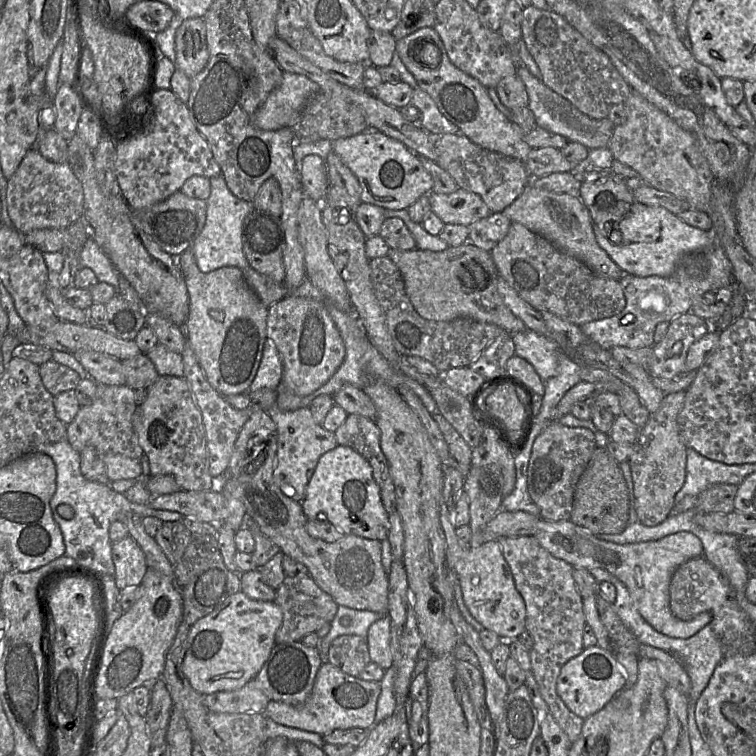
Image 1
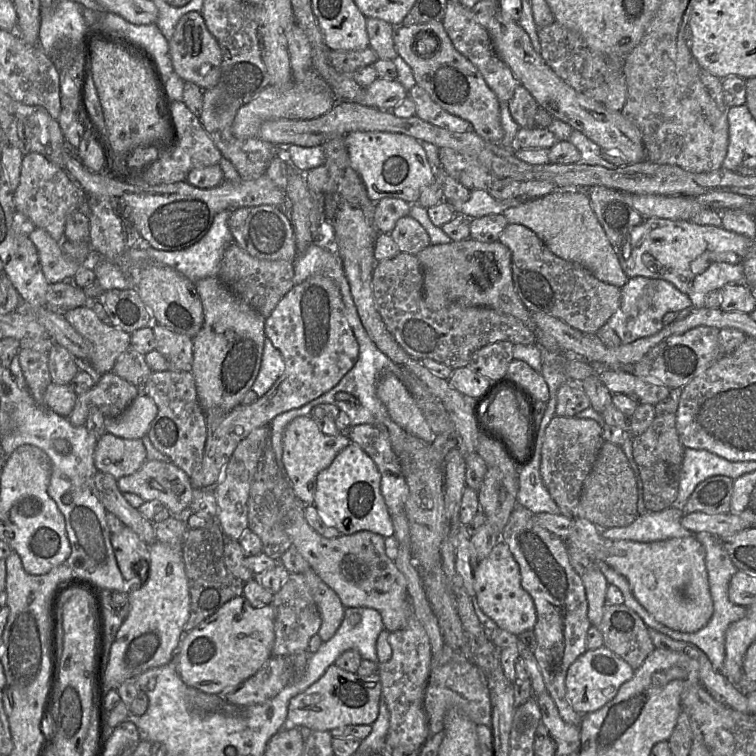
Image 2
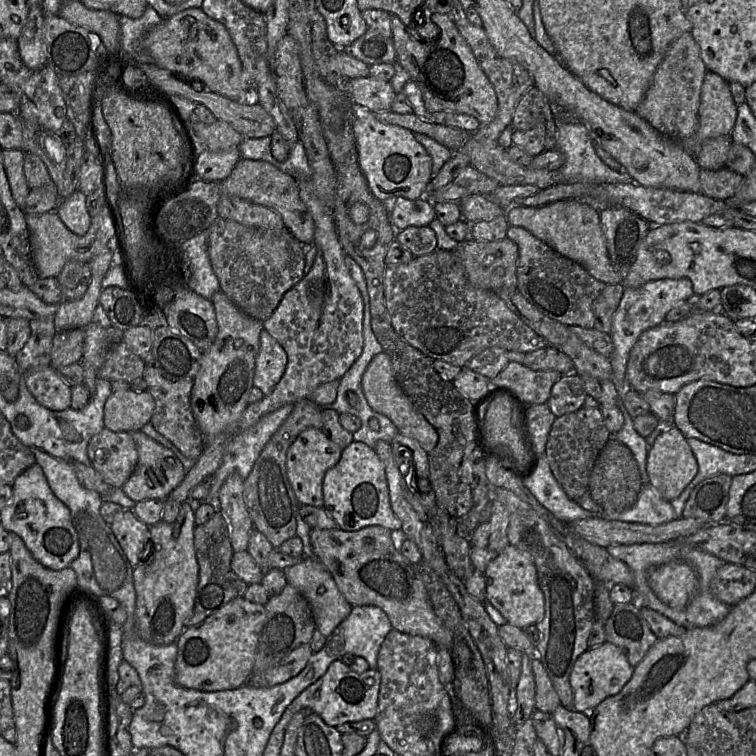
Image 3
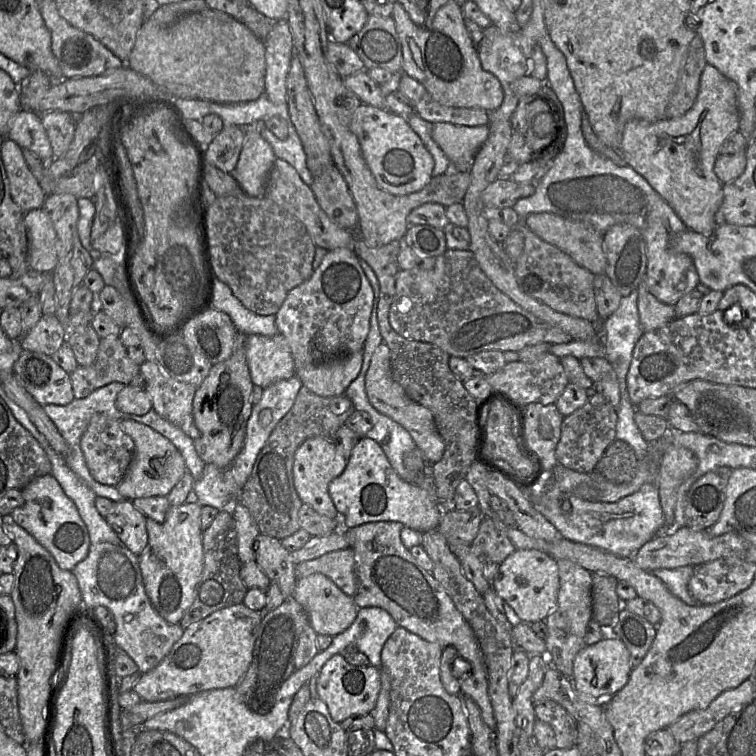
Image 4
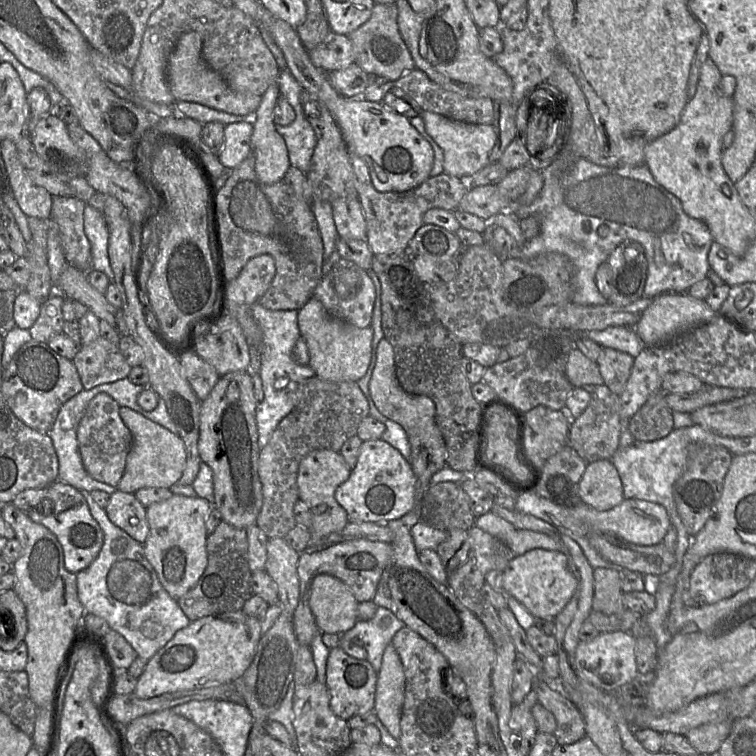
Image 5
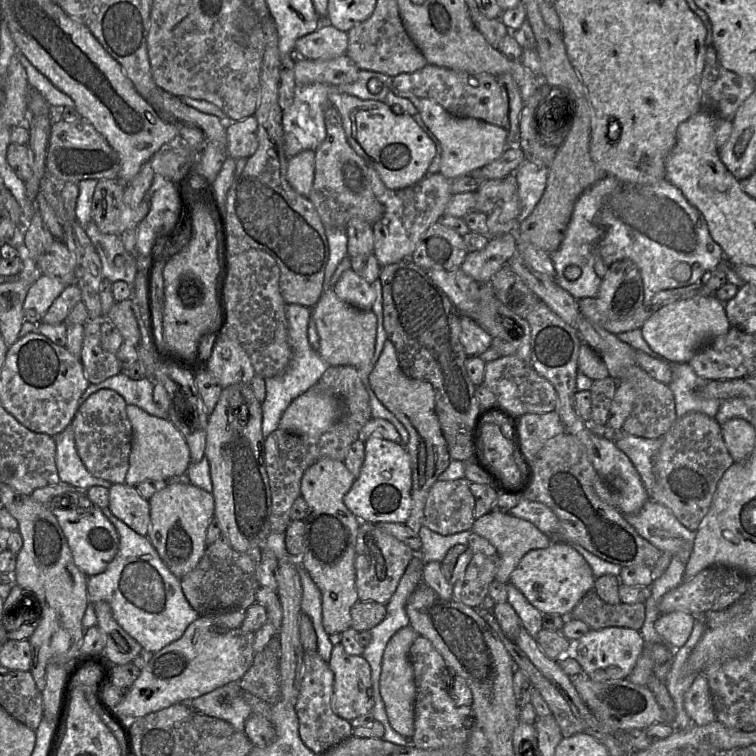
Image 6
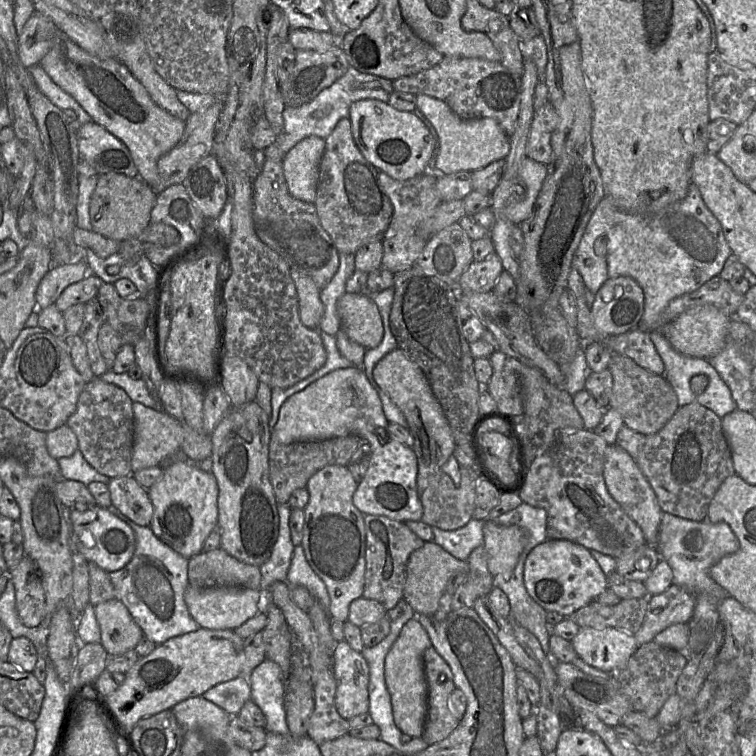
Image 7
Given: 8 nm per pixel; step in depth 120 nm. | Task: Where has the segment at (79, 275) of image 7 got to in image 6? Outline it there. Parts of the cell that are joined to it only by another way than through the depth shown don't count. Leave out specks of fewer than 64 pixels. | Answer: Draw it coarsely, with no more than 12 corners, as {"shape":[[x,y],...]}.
{"shape":[[42,274],[23,304],[25,321],[41,322],[67,285]]}

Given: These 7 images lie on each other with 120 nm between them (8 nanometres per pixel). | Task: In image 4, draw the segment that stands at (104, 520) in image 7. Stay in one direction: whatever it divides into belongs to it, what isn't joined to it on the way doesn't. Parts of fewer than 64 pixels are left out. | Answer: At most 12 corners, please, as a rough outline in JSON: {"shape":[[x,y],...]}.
{"shape":[[52,474],[33,479],[10,518],[61,569],[87,556],[88,530]]}

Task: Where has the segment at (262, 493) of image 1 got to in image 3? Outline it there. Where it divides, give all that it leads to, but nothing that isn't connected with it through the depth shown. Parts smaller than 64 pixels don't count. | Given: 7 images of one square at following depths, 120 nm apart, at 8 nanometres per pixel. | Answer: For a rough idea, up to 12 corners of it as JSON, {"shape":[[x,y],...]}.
{"shape":[[312,528],[352,607],[451,650],[418,566],[390,530]]}

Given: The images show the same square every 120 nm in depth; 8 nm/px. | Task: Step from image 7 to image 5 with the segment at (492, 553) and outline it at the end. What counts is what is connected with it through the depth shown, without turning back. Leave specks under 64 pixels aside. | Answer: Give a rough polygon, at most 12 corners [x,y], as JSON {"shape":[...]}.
{"shape":[[491,511],[474,525],[514,556],[536,548],[564,552],[558,539],[516,528]]}

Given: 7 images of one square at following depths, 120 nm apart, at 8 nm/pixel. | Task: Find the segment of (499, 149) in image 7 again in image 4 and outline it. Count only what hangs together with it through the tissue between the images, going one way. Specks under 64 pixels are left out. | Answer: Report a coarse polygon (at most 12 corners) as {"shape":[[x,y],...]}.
{"shape":[[438,122],[433,140],[460,172],[470,171],[488,125]]}

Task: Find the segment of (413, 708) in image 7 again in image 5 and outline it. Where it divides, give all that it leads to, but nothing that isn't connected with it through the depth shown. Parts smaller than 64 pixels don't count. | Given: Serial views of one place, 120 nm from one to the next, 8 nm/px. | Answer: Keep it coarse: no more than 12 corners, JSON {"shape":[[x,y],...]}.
{"shape":[[394,646],[378,672],[374,713],[397,740],[405,674]]}

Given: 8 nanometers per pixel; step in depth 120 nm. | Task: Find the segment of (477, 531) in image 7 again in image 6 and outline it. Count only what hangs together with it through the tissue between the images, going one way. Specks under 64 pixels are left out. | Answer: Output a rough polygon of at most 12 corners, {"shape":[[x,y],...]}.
{"shape":[[421,527],[419,553],[424,564],[441,562],[457,544],[468,544],[473,531],[440,535]]}

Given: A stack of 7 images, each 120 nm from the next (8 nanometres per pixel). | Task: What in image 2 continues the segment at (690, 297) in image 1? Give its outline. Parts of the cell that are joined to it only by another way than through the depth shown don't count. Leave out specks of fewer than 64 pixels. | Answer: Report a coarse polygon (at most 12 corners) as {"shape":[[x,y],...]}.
{"shape":[[638,276],[606,324],[623,344],[658,333],[666,313],[692,308],[672,283]]}

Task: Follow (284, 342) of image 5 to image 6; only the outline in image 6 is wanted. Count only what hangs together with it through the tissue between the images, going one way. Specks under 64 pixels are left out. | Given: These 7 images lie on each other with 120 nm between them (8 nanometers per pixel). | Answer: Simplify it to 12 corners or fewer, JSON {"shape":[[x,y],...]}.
{"shape":[[286,305],[292,357],[264,378],[262,433],[330,367],[308,341],[311,309]]}

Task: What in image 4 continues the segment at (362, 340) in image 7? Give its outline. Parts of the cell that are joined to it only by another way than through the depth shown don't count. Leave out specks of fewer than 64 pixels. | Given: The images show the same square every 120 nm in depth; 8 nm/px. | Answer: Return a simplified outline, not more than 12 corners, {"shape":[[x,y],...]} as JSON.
{"shape":[[363,350],[311,363],[296,375],[322,397],[344,394]]}

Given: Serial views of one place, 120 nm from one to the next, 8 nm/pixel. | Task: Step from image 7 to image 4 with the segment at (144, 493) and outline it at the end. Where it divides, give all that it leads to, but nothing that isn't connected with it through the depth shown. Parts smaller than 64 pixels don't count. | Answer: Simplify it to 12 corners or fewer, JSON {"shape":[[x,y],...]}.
{"shape":[[131,500],[105,520],[137,556],[148,543],[147,517]]}

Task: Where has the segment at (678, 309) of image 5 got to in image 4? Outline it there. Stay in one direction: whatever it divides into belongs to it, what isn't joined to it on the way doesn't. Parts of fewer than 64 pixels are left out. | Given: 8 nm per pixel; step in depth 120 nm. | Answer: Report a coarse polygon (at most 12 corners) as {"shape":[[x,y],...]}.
{"shape":[[645,278],[636,290],[644,332],[676,317],[675,306],[652,295]]}

